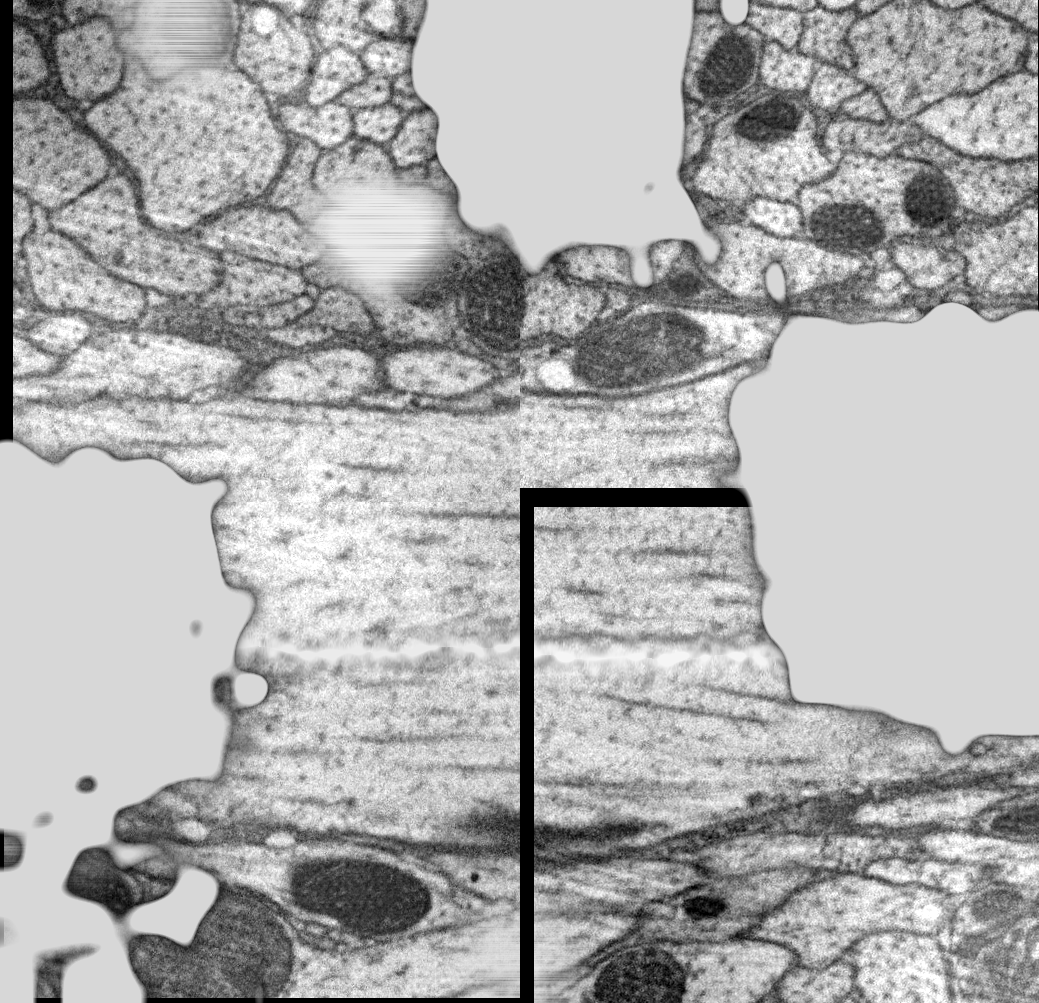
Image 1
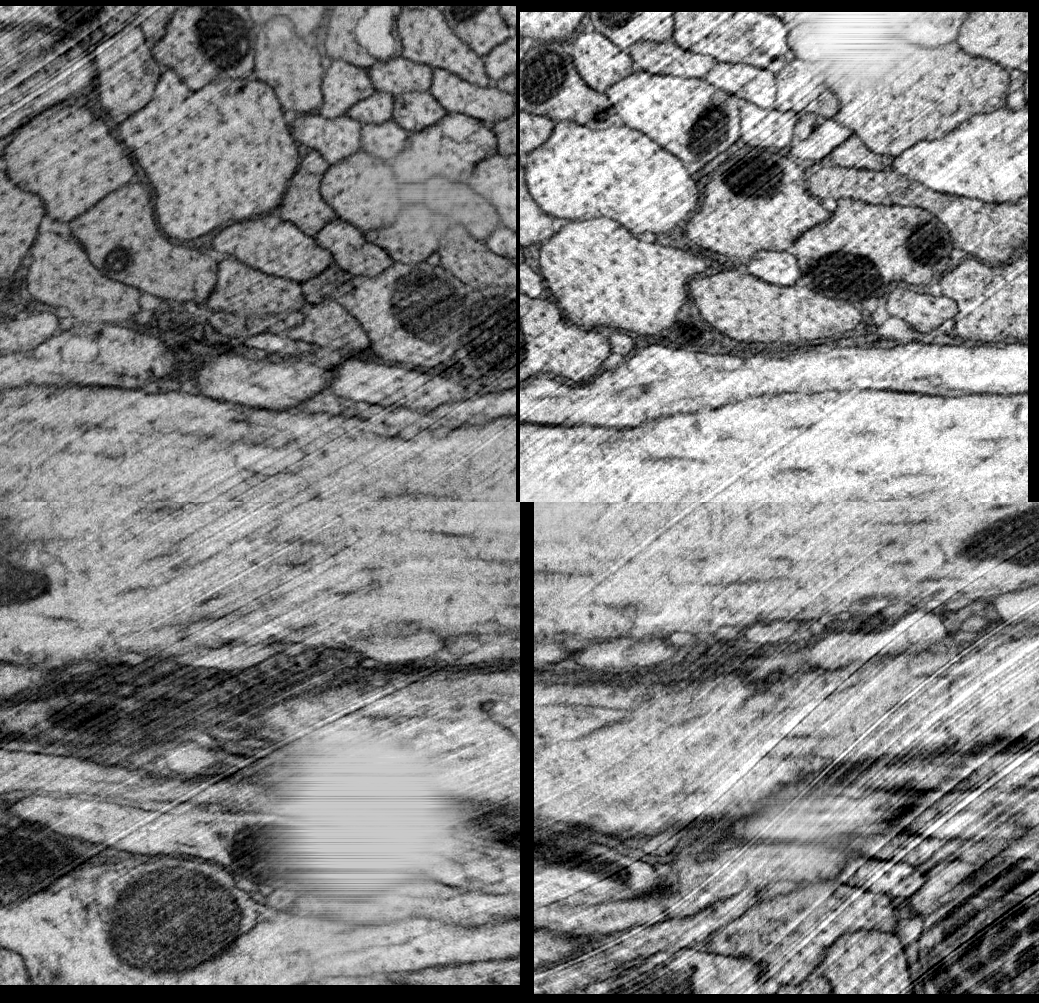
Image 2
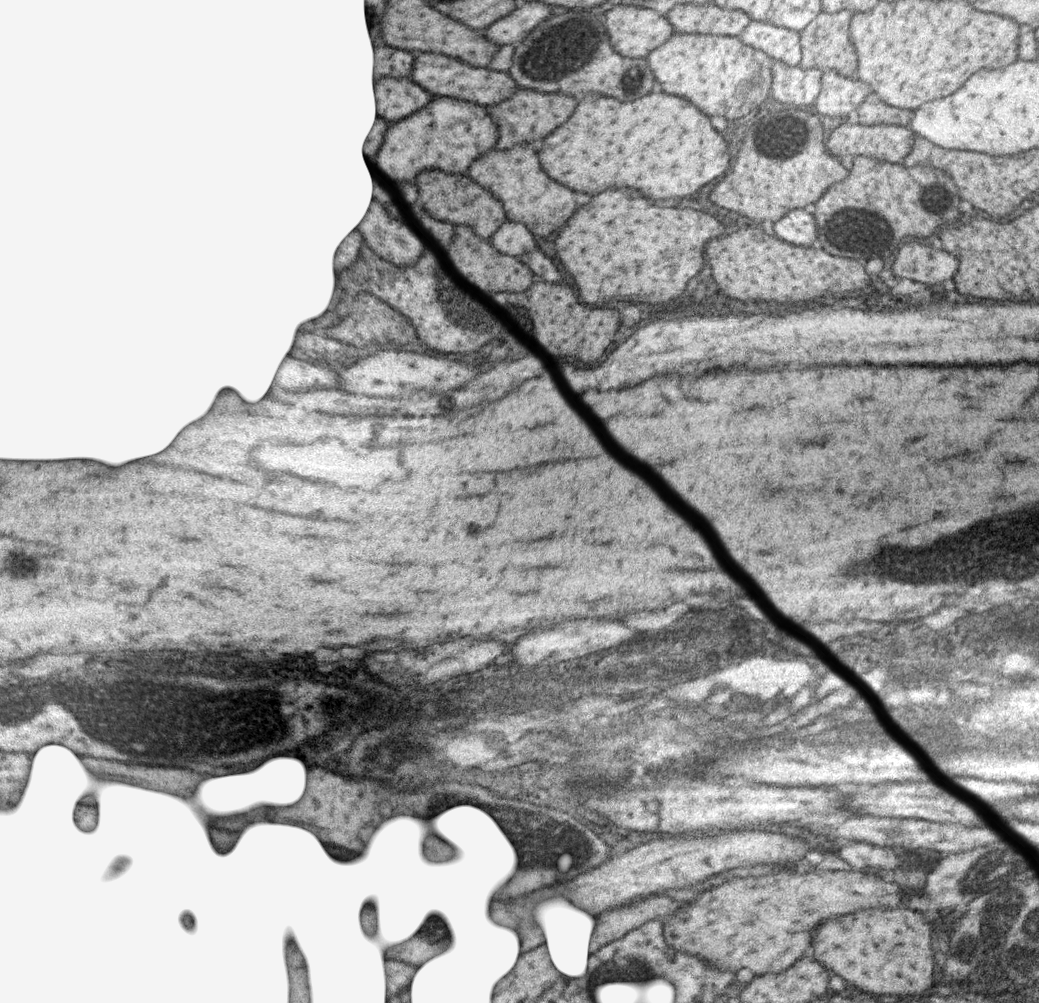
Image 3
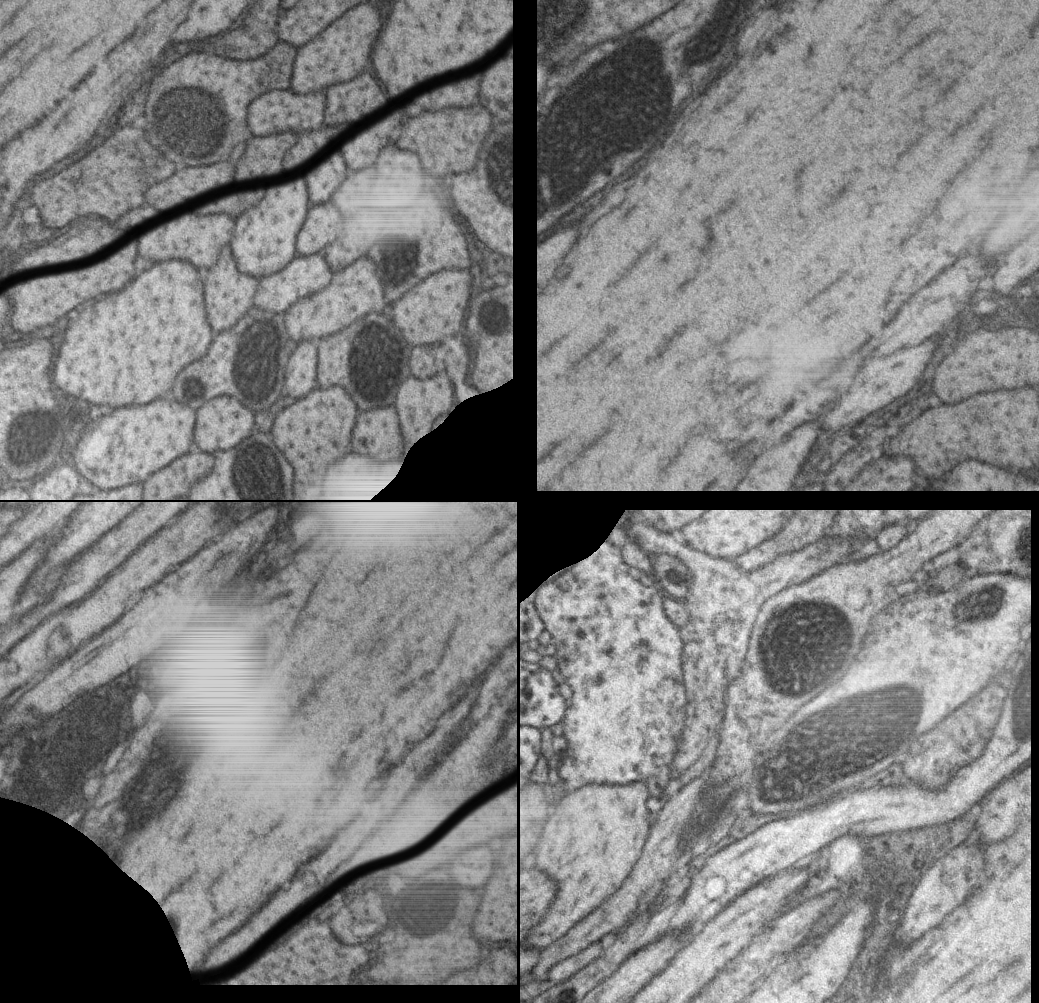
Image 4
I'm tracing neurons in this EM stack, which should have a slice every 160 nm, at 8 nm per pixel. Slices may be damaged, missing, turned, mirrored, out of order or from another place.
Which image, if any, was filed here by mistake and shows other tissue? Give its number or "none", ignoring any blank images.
none

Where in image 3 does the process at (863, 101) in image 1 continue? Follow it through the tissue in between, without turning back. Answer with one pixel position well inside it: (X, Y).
(872, 112)

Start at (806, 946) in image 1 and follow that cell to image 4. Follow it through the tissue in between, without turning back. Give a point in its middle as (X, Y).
(588, 845)

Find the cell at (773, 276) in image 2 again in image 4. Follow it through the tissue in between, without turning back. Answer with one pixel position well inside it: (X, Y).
(472, 869)

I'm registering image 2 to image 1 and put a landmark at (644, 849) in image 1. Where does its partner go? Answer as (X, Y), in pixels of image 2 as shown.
(660, 858)

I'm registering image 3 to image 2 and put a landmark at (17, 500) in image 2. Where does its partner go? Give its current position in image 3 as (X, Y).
(28, 470)

